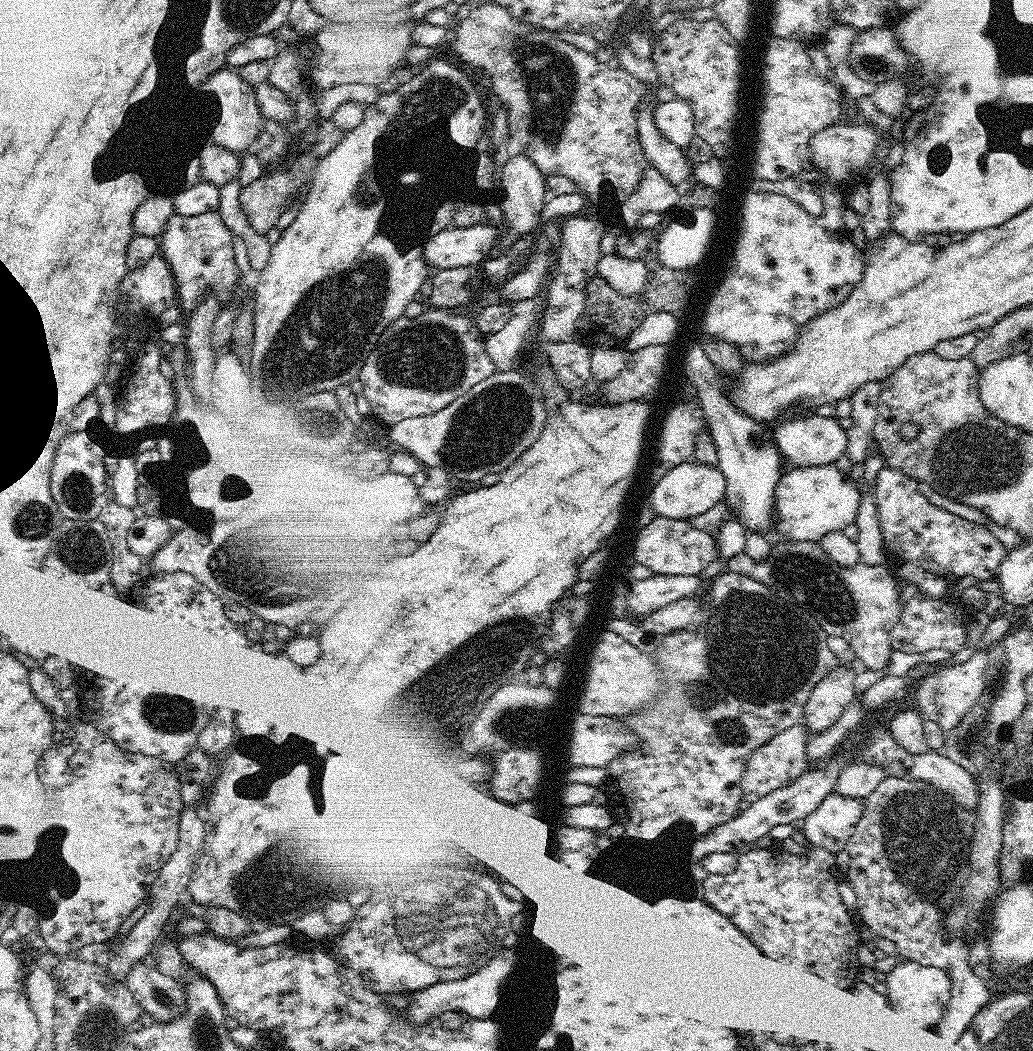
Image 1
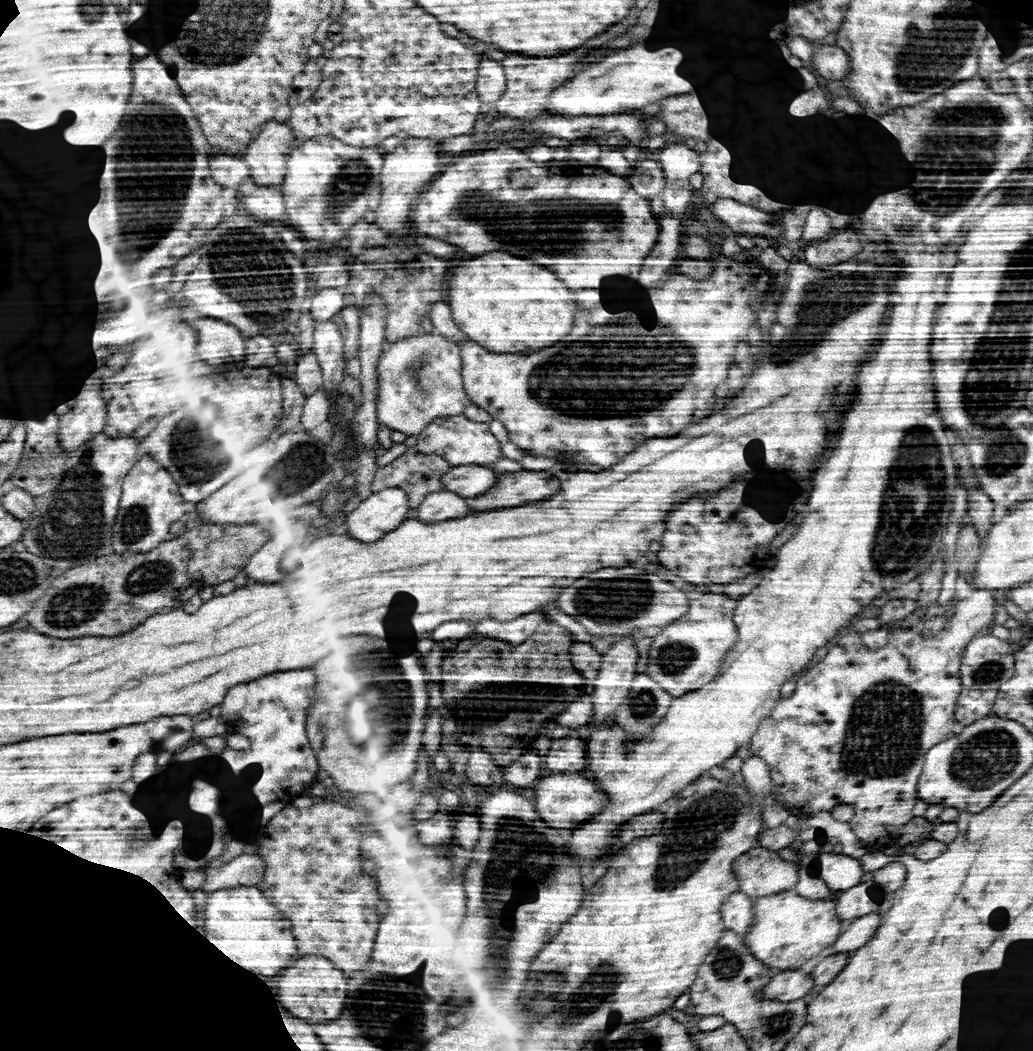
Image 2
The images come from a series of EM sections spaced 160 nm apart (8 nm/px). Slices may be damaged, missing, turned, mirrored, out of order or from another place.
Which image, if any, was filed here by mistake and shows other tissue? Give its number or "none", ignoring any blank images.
none

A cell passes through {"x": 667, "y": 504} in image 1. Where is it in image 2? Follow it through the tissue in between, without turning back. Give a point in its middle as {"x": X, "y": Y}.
{"x": 383, "y": 510}

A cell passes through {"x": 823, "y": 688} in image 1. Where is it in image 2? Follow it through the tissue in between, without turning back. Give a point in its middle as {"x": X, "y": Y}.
{"x": 407, "y": 171}

